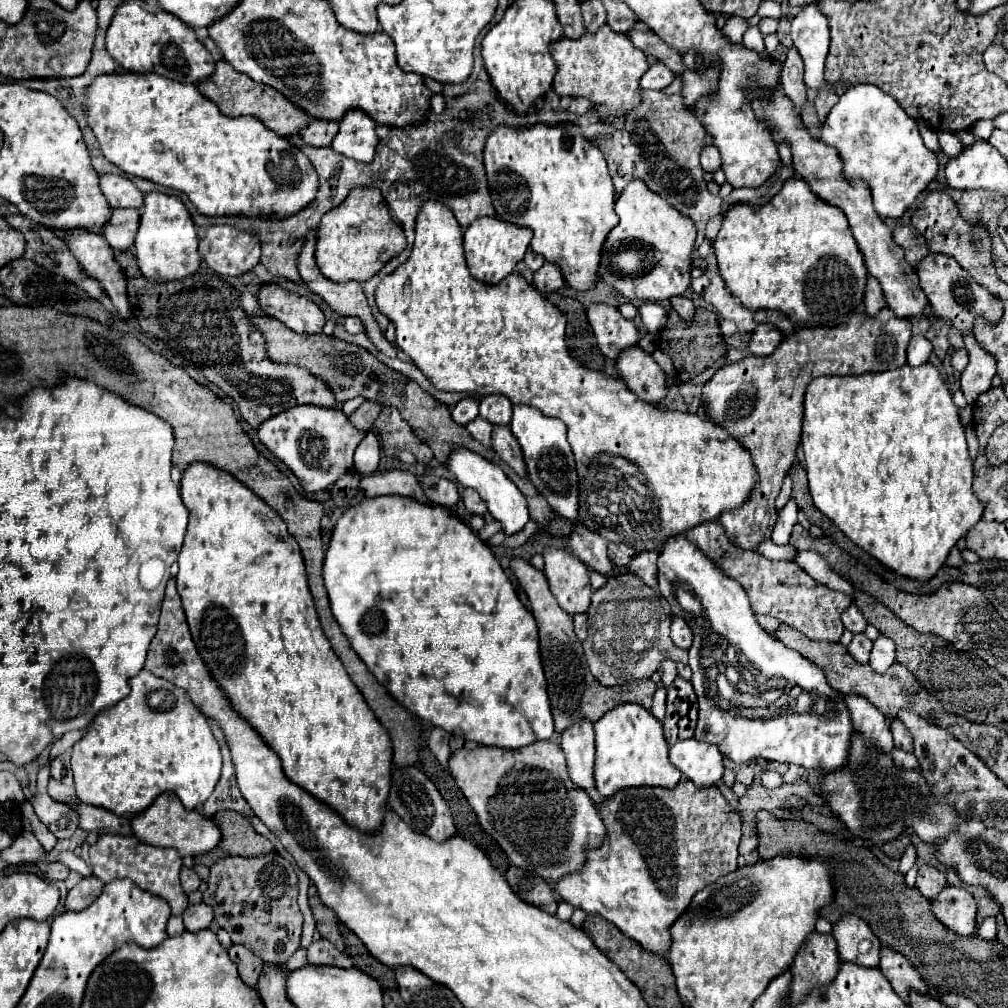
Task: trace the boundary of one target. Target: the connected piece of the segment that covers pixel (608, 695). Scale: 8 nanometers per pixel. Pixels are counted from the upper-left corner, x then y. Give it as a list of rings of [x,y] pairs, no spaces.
[[[512,557],[510,559],[510,569],[514,571],[520,587],[526,591],[532,607],[532,615],[538,623],[538,633],[540,633],[540,657],[548,681],[548,697],[554,713],[554,727],[558,733],[566,729],[566,725],[572,725],[578,719],[590,719],[598,721],[608,709],[612,709],[618,703],[640,703],[642,707],[650,709],[652,705],[652,695],[656,691],[656,685],[650,679],[640,679],[632,681],[628,685],[616,685],[616,687],[604,687],[600,685],[592,673],[588,671],[588,665],[584,661],[582,645],[578,645],[578,637],[574,633],[572,625],[572,615],[568,615],[564,609],[560,609],[558,601],[548,589],[548,581],[544,573],[536,567],[532,567],[528,561]]]

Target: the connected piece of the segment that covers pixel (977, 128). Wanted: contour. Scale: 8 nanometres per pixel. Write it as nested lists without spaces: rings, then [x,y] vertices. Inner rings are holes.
[[[978,121],[978,123],[970,129],[970,133],[976,135],[976,137],[980,137],[980,139],[988,139],[990,133],[992,133],[992,129],[994,129],[992,121]]]

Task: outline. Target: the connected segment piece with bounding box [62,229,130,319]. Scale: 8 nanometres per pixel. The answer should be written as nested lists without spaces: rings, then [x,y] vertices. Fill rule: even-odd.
[[[68,229],[62,239],[82,269],[108,293],[114,307],[120,311],[120,317],[128,319],[130,305],[126,299],[126,277],[114,261],[114,249],[104,241],[104,237],[100,237],[100,233],[88,229]]]

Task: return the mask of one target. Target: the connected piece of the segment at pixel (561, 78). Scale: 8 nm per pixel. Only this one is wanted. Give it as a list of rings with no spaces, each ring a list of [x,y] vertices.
[[[602,25],[596,33],[584,33],[578,39],[560,37],[550,43],[550,51],[558,65],[552,87],[560,97],[588,97],[592,105],[602,105],[602,117],[612,119],[616,125],[620,125],[624,113],[640,103],[638,81],[648,71],[648,61],[624,33],[616,33],[608,29],[608,25]]]

